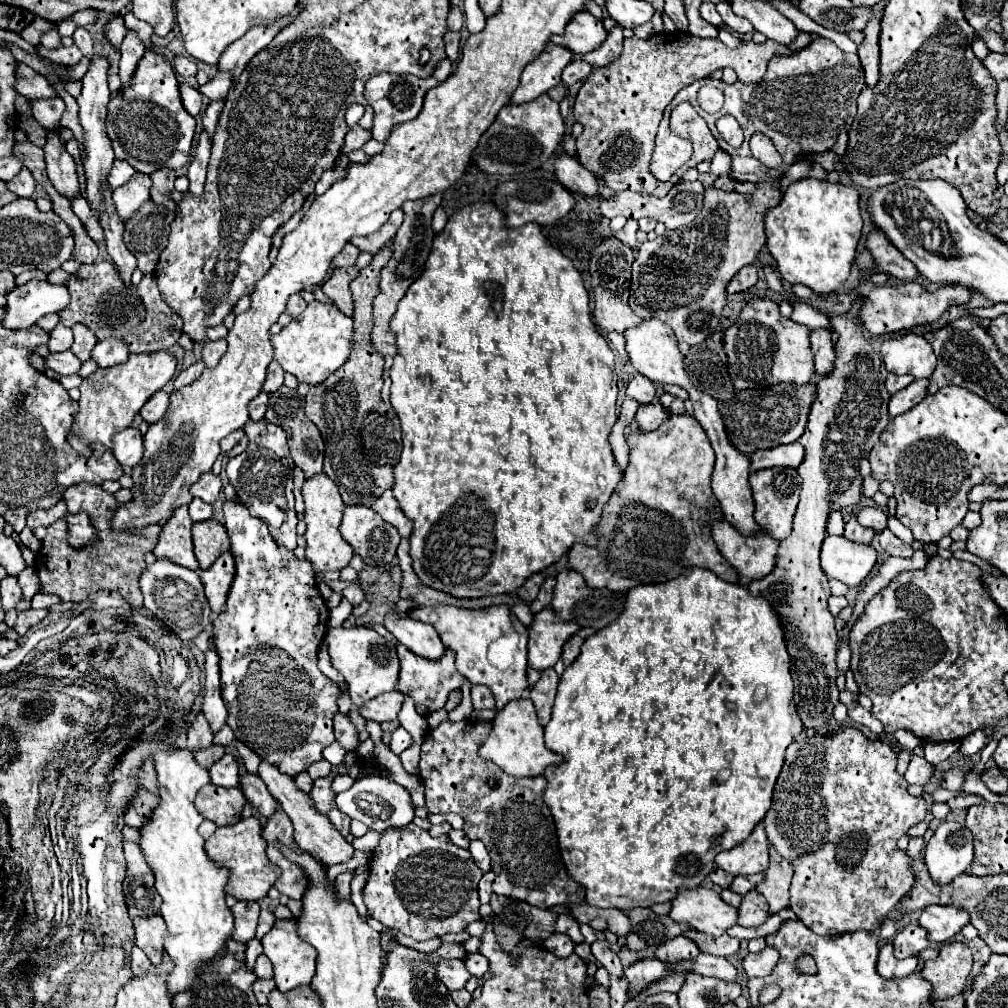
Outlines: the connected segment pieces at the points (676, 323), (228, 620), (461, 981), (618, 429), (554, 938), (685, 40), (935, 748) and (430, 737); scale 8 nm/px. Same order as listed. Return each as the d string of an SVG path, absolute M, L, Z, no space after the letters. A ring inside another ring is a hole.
M758 183L758 191L746 205L746 197L736 191L720 191L714 187L706 189L704 209L698 215L700 223L666 231L662 237L654 241L644 241L638 245L636 261L632 263L632 283L630 283L630 307L642 319L660 319L674 329L678 341L688 345L700 345L716 331L722 309L726 307L726 287L734 279L734 275L756 261L760 249L766 243L764 235L764 213L768 207L780 203L780 183Z
M238 501L236 503L224 503L224 515L226 515L226 529L228 529L228 535L230 535L230 541L232 541L232 557L234 557L234 563L236 563L236 575L234 575L234 581L232 581L232 587L230 587L230 593L228 593L228 601L226 601L226 611L222 611L222 615L218 615L212 623L212 641L216 643L216 651L220 655L220 683L222 683L222 697L226 701L226 707L230 711L230 717L228 717L228 725L232 727L234 735L238 741L242 741L244 745L248 745L254 753L258 753L262 759L266 759L268 763L276 765L282 773L294 777L298 775L300 771L306 771L314 761L320 761L322 759L322 751L324 747L328 747L330 743L334 743L334 733L332 733L332 719L334 715L338 713L338 695L340 695L340 687L328 679L320 669L318 669L318 647L326 635L326 627L328 627L328 607L326 607L326 601L322 599L318 587L316 587L316 575L314 575L314 569L308 561L298 561L298 559L284 559L278 551L278 545L276 541L272 539L272 535L268 533L268 527L262 519L258 517L252 517L248 513L248 509L244 505L240 505Z
M440 959L434 963L434 971L436 971L436 979L440 979L450 991L462 989L470 979L470 973L464 967L462 959Z
M618 421L610 433L610 445L612 445L612 453L614 453L614 459L620 467L620 471L624 473L626 467L628 467L628 427L622 427Z
M552 933L542 945L558 957L568 957L576 947L576 943L572 943L572 939L568 939L568 935L560 935L560 933Z
M664 31L648 39L624 39L622 55L608 67L598 67L592 71L578 91L574 119L584 125L584 133L576 139L578 161L592 173L598 173L610 189L632 189L664 197L680 181L686 169L696 167L700 159L690 159L670 181L658 181L652 171L648 171L662 113L680 89L698 77L710 77L716 69L728 63L726 53L734 53L730 63L734 65L738 79L742 83L756 83L764 77L772 55L784 53L784 45L768 39L762 45L748 41L738 49L728 49L718 39L700 39L682 31Z
M952 741L952 743L926 743L924 751L926 751L926 761L932 765L942 763L944 759L948 759L952 753L956 753L960 749L962 741Z
M464 719L464 721L444 721L436 729L430 729L420 755L420 779L426 787L426 807L430 813L458 813L464 819L464 833L470 839L480 839L492 857L492 871L496 875L492 889L498 895L522 899L534 907L548 909L552 905L564 903L584 903L584 887L580 887L568 875L564 861L560 857L558 839L556 839L556 825L548 805L542 801L546 777L510 777L500 771L494 763L480 759L478 749L480 743L490 735L492 723L478 721L478 719ZM496 775L498 785L488 787L488 777Z

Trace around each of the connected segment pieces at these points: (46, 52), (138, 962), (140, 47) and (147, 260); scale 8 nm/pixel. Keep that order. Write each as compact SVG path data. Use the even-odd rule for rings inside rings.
M38 45L38 51L42 57L46 57L54 63L62 63L62 65L76 65L82 59L82 51L76 45L60 47L60 49L44 49L42 45Z
M134 947L132 949L132 971L134 971L134 975L146 975L150 967L152 967L152 963L144 955L144 951L140 951L138 947Z
M130 31L130 33L126 35L122 47L120 47L122 59L120 59L120 71L118 71L118 75L120 75L120 79L122 79L122 87L120 87L118 93L124 93L124 91L130 87L132 75L136 73L136 65L138 65L138 61L142 59L144 51L146 51L144 43L138 39L138 35L136 35L134 31Z
M148 201L144 203L144 209L132 217L132 221L126 221L124 243L136 255L138 269L144 275L154 271L158 255L168 243L170 223L174 217L174 211Z

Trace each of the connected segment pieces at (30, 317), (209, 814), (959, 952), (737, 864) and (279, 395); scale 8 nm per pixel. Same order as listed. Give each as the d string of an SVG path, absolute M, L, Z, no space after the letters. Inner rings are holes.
M28 281L8 293L8 313L4 327L28 329L48 313L60 313L68 307L70 295L66 285L52 285L48 281Z
M210 783L198 791L194 803L198 811L216 825L234 825L242 819L242 809L248 801L240 787L216 787Z
M944 943L938 957L926 961L922 977L932 985L934 999L948 999L962 993L972 969L972 953L966 943Z
M758 823L746 841L716 855L716 865L732 875L750 875L768 869L768 837L764 835L764 823Z
M282 387L278 391L274 391L270 395L270 405L266 411L266 419L270 423L276 423L280 427L284 427L284 431L288 433L288 447L290 447L290 455L296 463L296 467L300 467L306 473L306 479L320 473L322 471L322 461L324 461L324 441L322 435L318 431L318 427L304 415L304 397L298 395L294 389Z

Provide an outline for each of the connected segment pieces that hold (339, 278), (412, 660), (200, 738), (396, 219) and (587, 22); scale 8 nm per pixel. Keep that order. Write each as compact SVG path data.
M356 265L346 267L346 269L334 269L332 277L326 283L322 283L322 291L346 315L352 315L352 293L350 293L348 285L356 279L358 273L360 273L360 269Z
M398 645L398 657L400 657L400 681L398 681L398 691L402 693L410 693L414 703L416 703L416 711L420 715L430 715L438 709L444 707L448 695L454 689L460 689L462 683L466 681L454 667L454 653L448 649L444 653L444 657L440 661L428 661L422 659L418 655L414 655L412 651L408 651L404 645Z
M200 713L198 719L188 729L188 749L196 751L196 749L212 747L212 739L214 739L214 733L212 733L208 721L204 719L204 715Z
M396 209L396 211L390 215L388 223L384 223L384 227L380 227L380 231L376 231L376 233L372 233L372 235L368 235L368 237L356 237L356 239L352 239L352 243L354 243L360 251L368 251L368 253L374 255L374 253L378 253L378 251L396 235L396 231L400 229L402 221L404 221L404 211L402 211L402 209Z
M582 11L574 15L574 19L568 23L568 29L564 35L552 37L552 43L572 51L576 57L584 57L586 53L598 49L606 37L608 37L608 31L604 29L602 21L588 11Z

